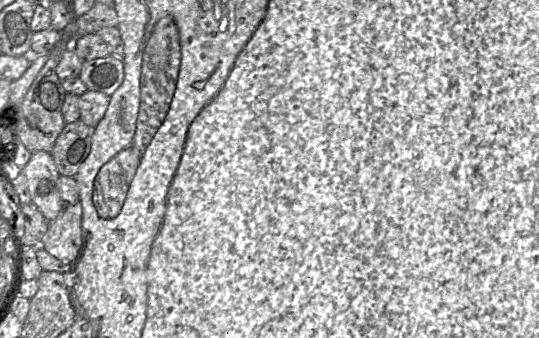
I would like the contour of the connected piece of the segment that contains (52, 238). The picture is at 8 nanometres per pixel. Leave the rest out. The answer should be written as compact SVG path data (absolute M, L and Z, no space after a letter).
M80 200L71 207L63 208L60 215L49 222L41 242L50 255L64 263L77 258L82 245L82 204Z

